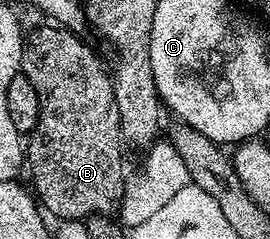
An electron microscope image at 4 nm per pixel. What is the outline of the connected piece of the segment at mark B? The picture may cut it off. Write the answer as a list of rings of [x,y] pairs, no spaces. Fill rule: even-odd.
[[[44,23],[41,29],[36,29],[31,34],[27,34],[24,43],[24,57],[20,61],[20,73],[26,79],[30,79],[30,83],[34,83],[34,91],[38,91],[38,99],[40,100],[40,118],[38,123],[32,128],[32,132],[26,137],[26,165],[32,168],[32,173],[36,178],[33,179],[31,188],[34,190],[35,196],[38,198],[39,204],[43,206],[49,213],[52,212],[56,219],[66,221],[79,221],[87,219],[93,214],[112,215],[119,210],[120,200],[124,194],[124,182],[126,180],[126,172],[124,173],[124,157],[120,154],[120,145],[122,146],[122,138],[120,136],[120,116],[118,115],[118,103],[114,99],[114,87],[109,70],[100,63],[96,58],[96,53],[88,45],[83,45],[79,41],[77,34],[71,29],[57,27],[52,23]]]

